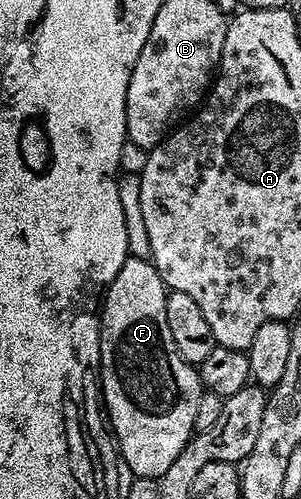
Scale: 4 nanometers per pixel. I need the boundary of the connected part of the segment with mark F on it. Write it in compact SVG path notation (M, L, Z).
M130 257L119 267L119 275L105 291L100 311L101 319L101 367L99 388L103 408L117 442L124 468L133 477L160 479L167 467L175 463L179 451L194 436L196 411L203 392L200 372L184 361L171 339L171 327L167 327L167 299L169 293L165 280L153 266L152 260Z

